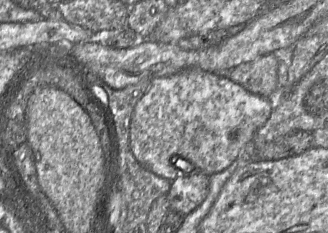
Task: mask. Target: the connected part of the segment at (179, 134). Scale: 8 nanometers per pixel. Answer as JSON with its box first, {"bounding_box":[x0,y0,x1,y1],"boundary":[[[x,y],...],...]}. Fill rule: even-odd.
{"bounding_box":[130,68,272,181],"boundary":[[[190,68],[152,79],[131,116],[130,148],[138,162],[169,181],[195,172],[211,176],[239,157],[272,109],[268,97],[250,93],[227,76]]]}

